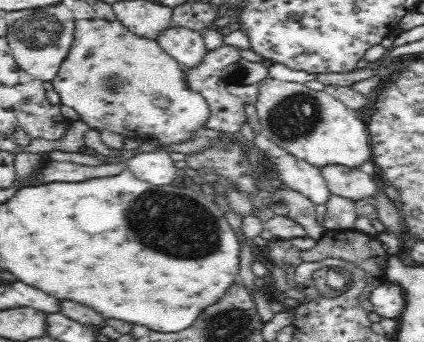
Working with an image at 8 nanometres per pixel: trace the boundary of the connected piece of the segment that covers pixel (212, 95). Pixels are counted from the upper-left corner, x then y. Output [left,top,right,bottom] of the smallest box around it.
[185,45,246,134]

